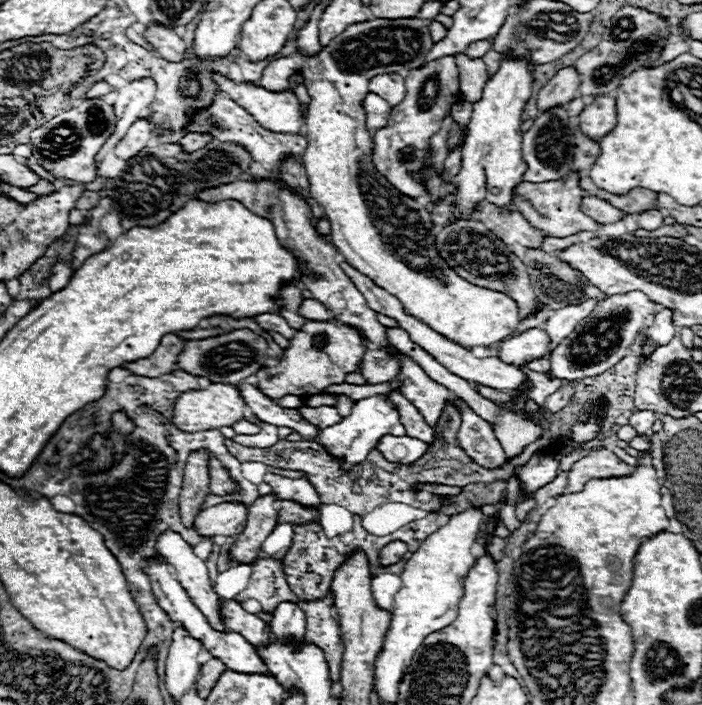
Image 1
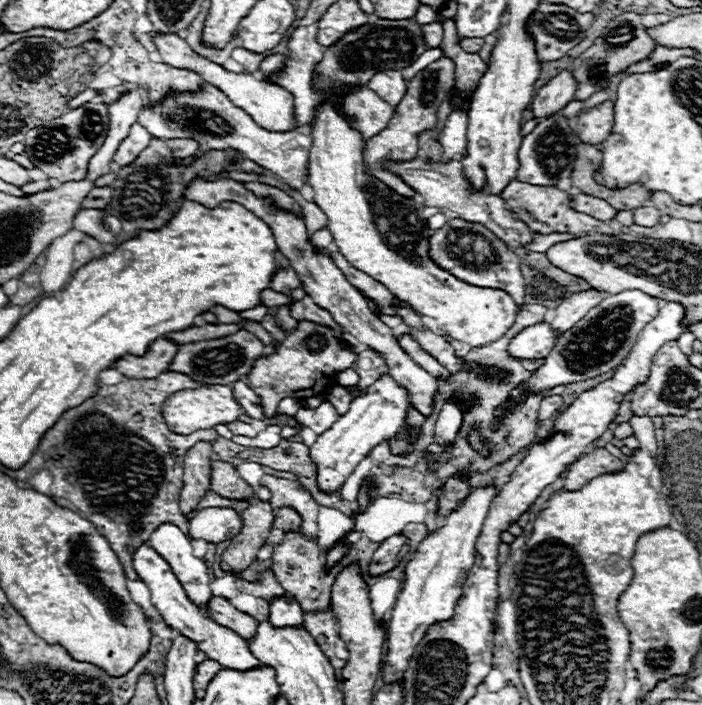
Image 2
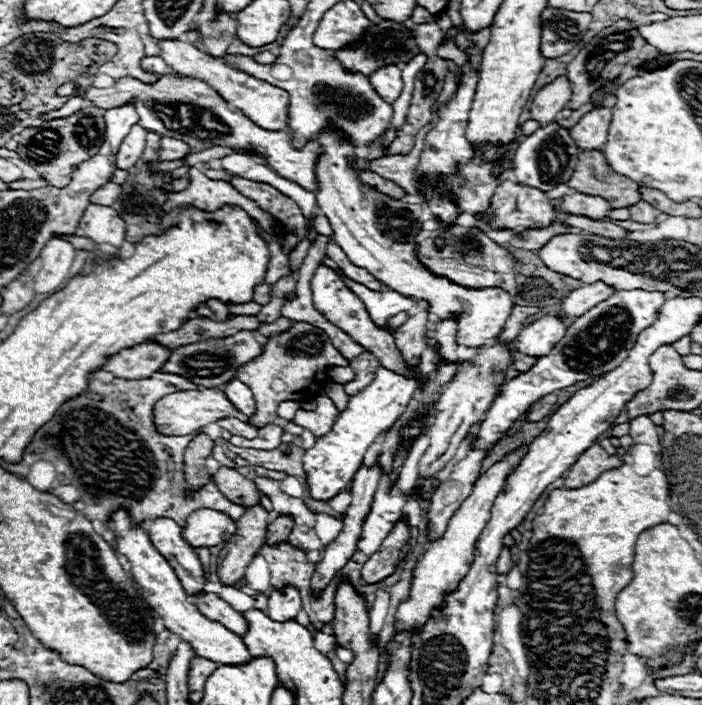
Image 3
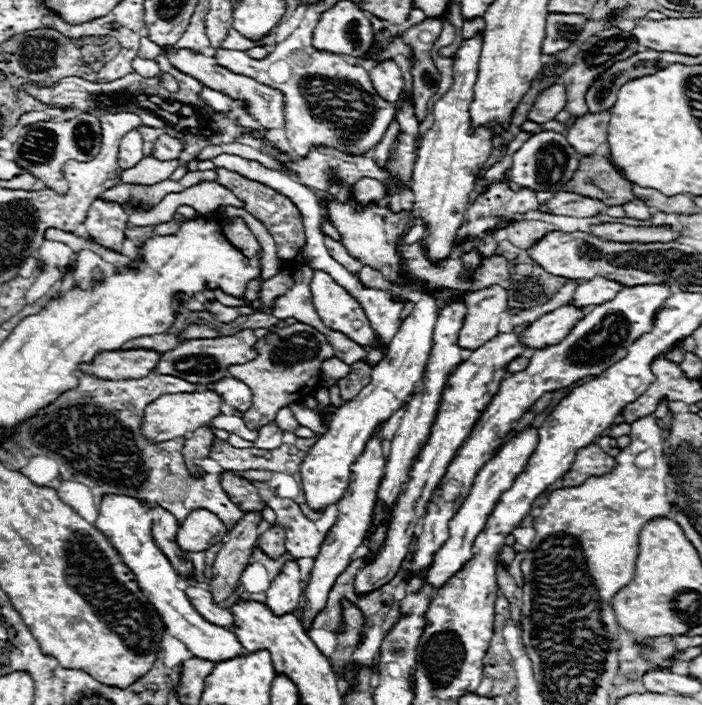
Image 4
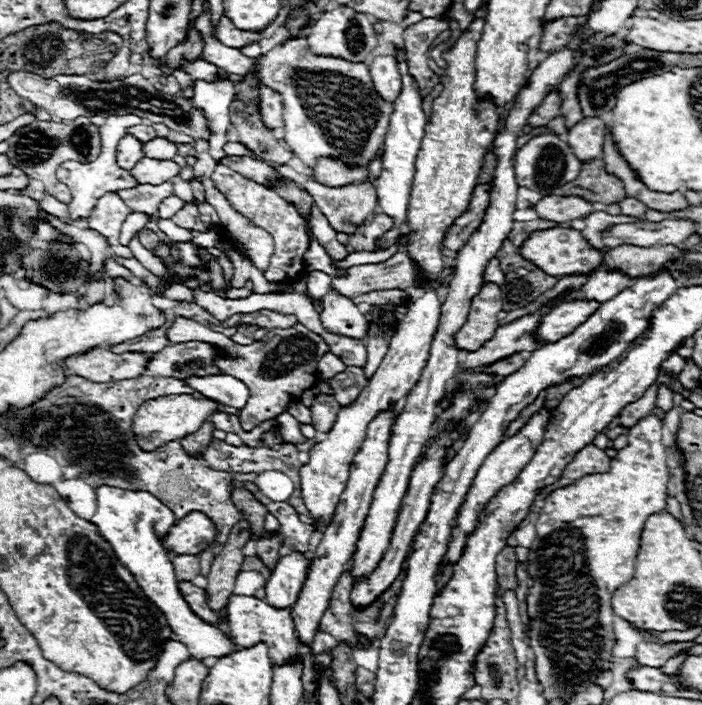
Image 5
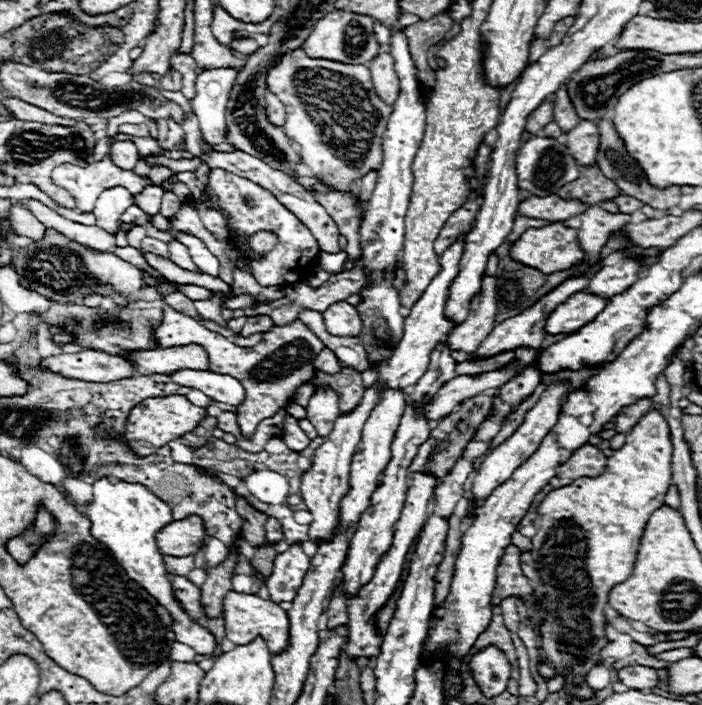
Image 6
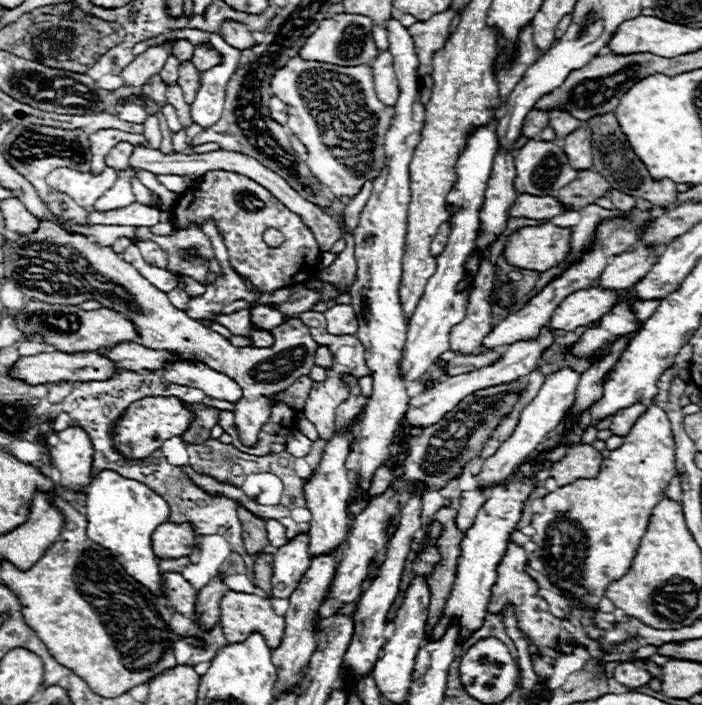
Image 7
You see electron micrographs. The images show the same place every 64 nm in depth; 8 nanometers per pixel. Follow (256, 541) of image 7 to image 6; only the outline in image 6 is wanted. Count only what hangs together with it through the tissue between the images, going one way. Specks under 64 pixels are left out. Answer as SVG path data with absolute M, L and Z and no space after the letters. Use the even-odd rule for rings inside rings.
M236 496L236 510L238 514L242 514L242 536L246 542L254 544L254 546L260 546L262 542L266 542L266 530L264 530L264 524L266 524L266 514L252 508L242 496Z

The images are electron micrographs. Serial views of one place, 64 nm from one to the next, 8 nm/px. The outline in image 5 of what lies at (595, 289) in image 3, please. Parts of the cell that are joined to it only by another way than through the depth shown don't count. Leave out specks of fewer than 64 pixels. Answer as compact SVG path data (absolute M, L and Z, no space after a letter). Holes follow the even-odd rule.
M598 270L594 272L588 282L580 288L582 300L596 300L596 302L608 302L616 294L620 294L626 286L630 286L630 278L618 274L618 272L606 272Z

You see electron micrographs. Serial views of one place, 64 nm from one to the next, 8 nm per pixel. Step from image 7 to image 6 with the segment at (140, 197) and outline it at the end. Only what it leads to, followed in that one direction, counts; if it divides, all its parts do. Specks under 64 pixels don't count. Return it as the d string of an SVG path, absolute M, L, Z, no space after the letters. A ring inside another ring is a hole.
M110 154L86 168L76 164L60 164L52 172L52 182L66 188L76 198L76 210L82 214L94 210L94 202L104 190L124 186L132 194L138 194L144 188L142 178L132 170L114 166Z

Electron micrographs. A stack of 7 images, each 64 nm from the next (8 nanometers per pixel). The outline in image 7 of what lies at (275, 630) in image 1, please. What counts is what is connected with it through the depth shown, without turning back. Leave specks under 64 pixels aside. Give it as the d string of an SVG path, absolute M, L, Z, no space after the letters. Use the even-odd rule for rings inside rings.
M298 534L288 544L276 550L272 564L272 598L290 598L300 578L310 568L310 554L306 554L308 536Z

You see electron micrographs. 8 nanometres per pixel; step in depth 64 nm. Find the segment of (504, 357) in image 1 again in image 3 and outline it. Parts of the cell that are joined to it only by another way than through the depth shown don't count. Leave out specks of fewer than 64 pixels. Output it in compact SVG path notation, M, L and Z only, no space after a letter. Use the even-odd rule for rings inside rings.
M542 316L536 322L522 328L522 332L512 342L514 352L522 356L544 356L556 342L566 334L566 322L554 316Z

